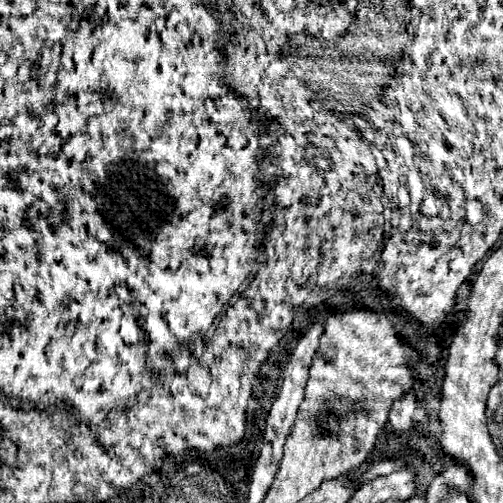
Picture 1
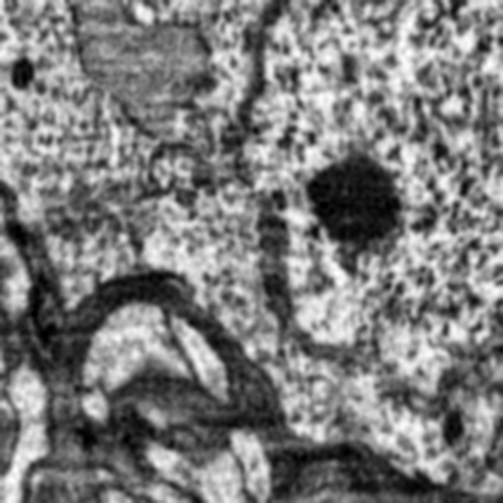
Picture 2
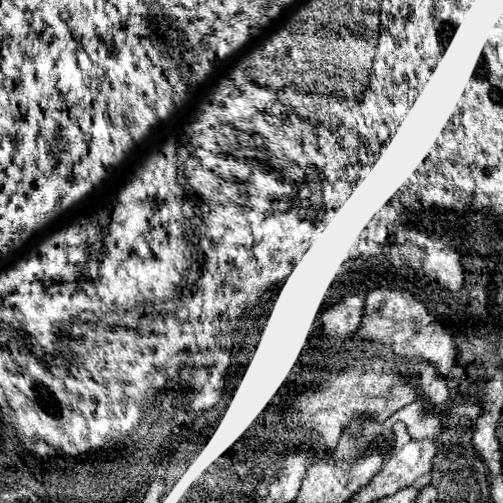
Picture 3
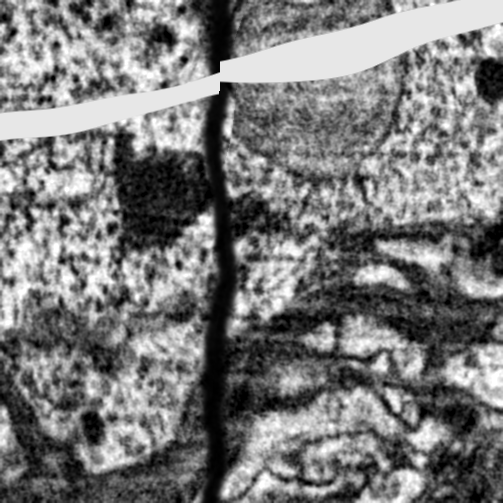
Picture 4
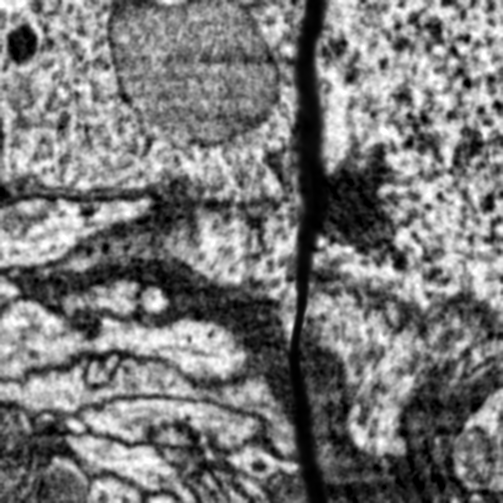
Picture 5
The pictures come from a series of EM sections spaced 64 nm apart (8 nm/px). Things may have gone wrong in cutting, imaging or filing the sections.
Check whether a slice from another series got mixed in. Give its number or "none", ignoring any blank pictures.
none

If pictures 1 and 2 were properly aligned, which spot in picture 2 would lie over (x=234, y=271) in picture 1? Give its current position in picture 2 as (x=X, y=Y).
(x=283, y=300)

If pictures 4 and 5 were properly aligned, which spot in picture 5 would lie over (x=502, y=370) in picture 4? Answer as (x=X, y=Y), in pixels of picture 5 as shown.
(x=4, y=335)

